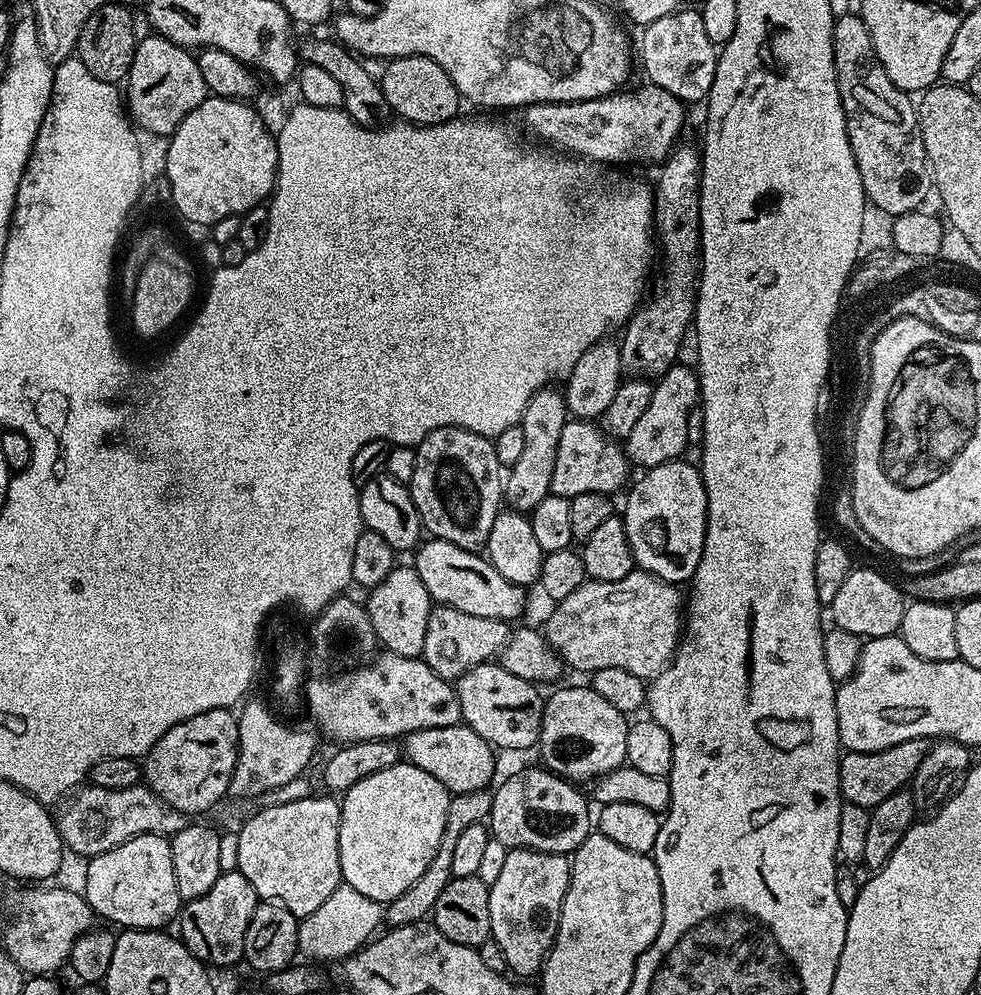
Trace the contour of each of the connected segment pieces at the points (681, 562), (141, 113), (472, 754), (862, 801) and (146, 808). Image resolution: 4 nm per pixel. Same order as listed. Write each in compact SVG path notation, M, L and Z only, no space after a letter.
M677 458L647 469L644 477L627 489L628 501L622 511L636 568L677 586L683 585L683 580L691 581L695 574L706 534L706 490L699 467L686 461Z
M151 34L136 41L134 62L126 77L126 112L137 129L145 128L156 136L171 137L176 127L210 93L202 82L202 70L198 70L196 56L181 44L167 40L165 36Z
M463 722L454 726L434 726L430 730L414 730L410 735L403 737L402 752L407 763L418 766L418 770L426 770L430 778L438 778L438 782L442 782L442 786L449 794L483 792L493 783L492 775L496 772L497 753L491 744L485 742L478 734L474 734L474 730L470 730Z
M919 736L910 742L898 742L898 746L890 746L886 750L877 752L849 752L845 751L840 757L840 794L849 804L857 804L866 809L874 809L878 802L885 798L890 798L890 794L905 791L912 783L912 775L918 770L922 758L926 758L929 741L925 737Z
M93 784L83 785L78 798L69 797L57 813L57 828L69 853L91 858L129 841L130 838L152 833L155 836L174 837L190 823L185 813L174 810L147 785L139 784L124 790L103 789Z

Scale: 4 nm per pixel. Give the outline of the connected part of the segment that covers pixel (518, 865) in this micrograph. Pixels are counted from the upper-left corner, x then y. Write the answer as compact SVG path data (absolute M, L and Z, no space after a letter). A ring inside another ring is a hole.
M513 848L506 854L506 863L503 864L498 878L489 887L488 897L490 898L491 939L498 942L508 963L509 973L517 972L520 978L535 977L544 967L544 959L552 949L556 937L562 902L566 898L571 873L569 857L559 852L535 852L533 848Z

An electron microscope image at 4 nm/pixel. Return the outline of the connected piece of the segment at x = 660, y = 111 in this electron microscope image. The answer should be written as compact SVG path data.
M643 87L637 90L636 96L631 96L628 90L621 90L597 100L529 104L523 109L522 116L529 130L536 132L538 139L545 140L540 142L549 149L588 162L599 162L601 165L612 164L615 160L663 162L681 139L686 105L684 101L674 98L674 94L666 94L666 90Z

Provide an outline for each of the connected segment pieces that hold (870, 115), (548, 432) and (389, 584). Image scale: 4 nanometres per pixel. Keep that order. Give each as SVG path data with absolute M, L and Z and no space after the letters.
M859 14L835 17L832 25L832 53L836 63L836 81L840 91L840 101L844 107L846 130L850 138L850 146L854 150L854 162L858 166L858 174L862 178L864 195L867 203L872 204L888 218L895 218L915 212L920 204L934 188L932 170L928 167L928 155L920 133L920 117L913 97L903 92L886 74L886 70L878 62L874 42L870 38L870 30L866 30L866 22Z
M549 386L540 388L530 398L530 402L524 411L524 417L520 420L519 426L524 435L522 455L518 462L507 469L503 477L504 494L503 499L508 500L513 509L525 514L531 513L533 508L542 502L551 493L550 478L554 476L554 458L558 458L558 442L562 438L562 426L570 419L568 407L564 401L564 393L559 387Z
M397 566L378 582L367 593L366 607L368 617L374 626L377 641L387 651L405 656L406 658L420 658L424 654L426 642L426 622L430 618L434 601L432 595L422 586L422 578L418 578L415 567Z

